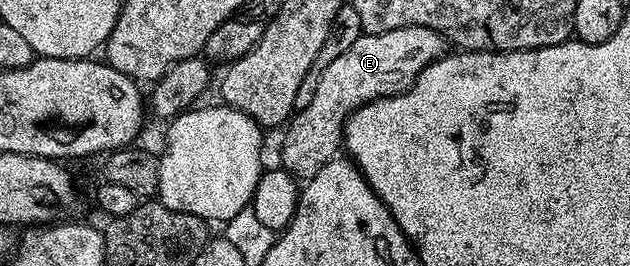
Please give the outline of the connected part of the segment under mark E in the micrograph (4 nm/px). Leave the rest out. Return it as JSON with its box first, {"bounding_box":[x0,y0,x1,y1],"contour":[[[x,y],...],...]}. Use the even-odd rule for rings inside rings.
{"bounding_box":[282,27,444,181],"contour":[[[402,27],[389,29],[389,33],[357,37],[357,41],[353,41],[353,45],[349,45],[349,49],[345,49],[345,53],[331,62],[325,73],[321,73],[321,82],[313,93],[313,101],[298,108],[286,124],[282,132],[282,170],[299,181],[313,178],[317,169],[340,154],[347,118],[358,107],[375,99],[384,99],[386,95],[400,95],[413,86],[415,79],[434,59],[441,58],[444,53],[443,36],[424,27]]]}

